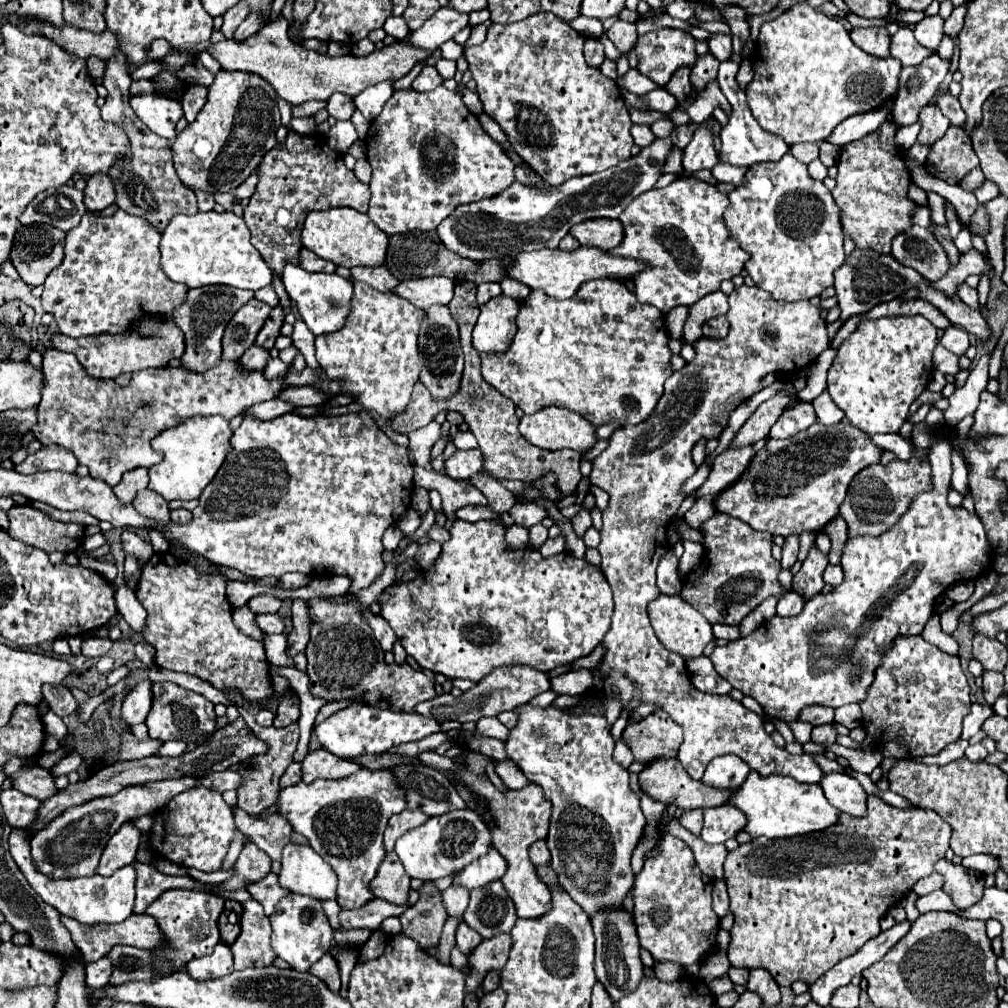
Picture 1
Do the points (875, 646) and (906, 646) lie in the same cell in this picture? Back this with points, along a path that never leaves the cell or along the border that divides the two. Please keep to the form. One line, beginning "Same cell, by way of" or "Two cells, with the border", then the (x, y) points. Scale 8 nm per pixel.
Two cells, with the border (864, 700), (871, 683), (874, 681), (875, 669), (882, 663), (882, 658), (888, 653), (894, 638), (902, 634), (906, 636), (921, 634)

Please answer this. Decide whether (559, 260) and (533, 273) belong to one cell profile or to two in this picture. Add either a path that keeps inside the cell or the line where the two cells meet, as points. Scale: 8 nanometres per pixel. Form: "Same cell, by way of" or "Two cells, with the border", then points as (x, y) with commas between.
Same cell, by way of (546, 269)

